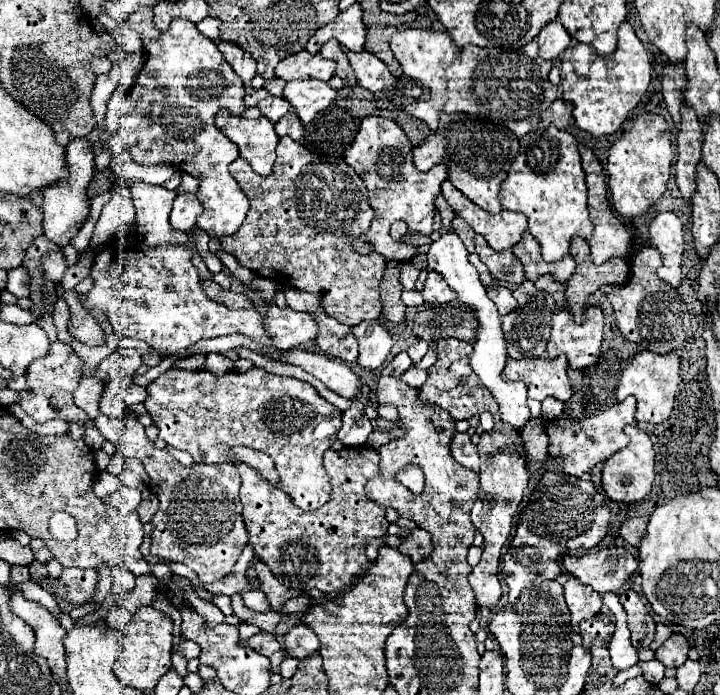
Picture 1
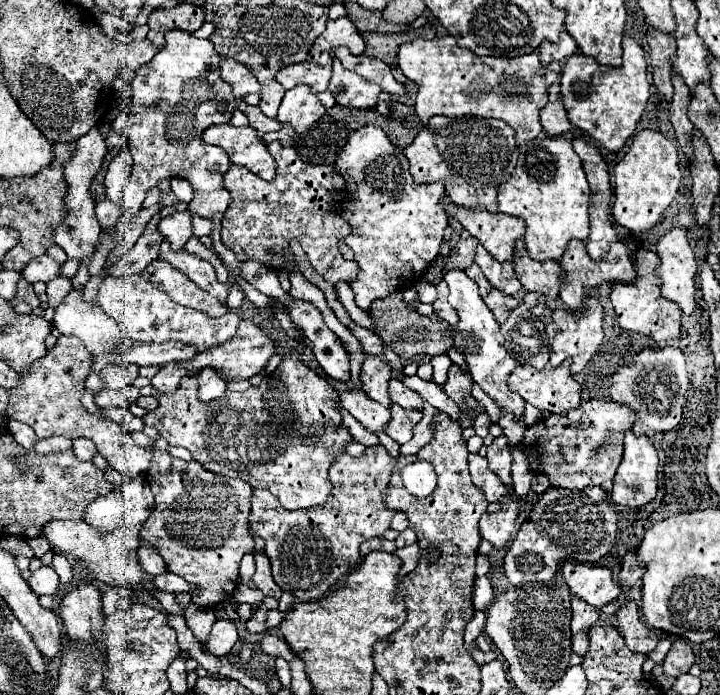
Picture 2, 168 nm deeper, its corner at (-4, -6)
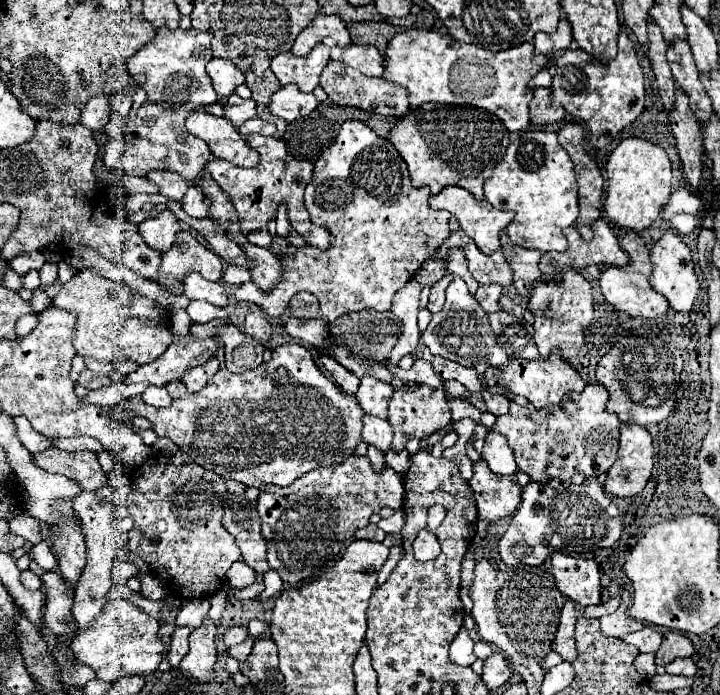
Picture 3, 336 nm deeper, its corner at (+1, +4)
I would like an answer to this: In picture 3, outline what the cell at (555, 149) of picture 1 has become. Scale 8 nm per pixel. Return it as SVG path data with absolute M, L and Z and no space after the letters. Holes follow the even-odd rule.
M528 130L518 142L510 144L504 160L484 182L486 200L498 210L512 210L516 216L506 234L512 244L538 252L564 252L568 248L564 228L578 218L578 186L574 164L560 148L554 132Z

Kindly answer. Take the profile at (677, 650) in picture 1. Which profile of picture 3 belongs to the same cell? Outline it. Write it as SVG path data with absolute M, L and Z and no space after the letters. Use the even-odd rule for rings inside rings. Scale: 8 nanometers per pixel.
M668 632L668 634L664 634L662 646L656 652L656 664L666 666L674 658L690 658L692 654L694 654L694 646L692 646L692 642L688 640L686 634Z

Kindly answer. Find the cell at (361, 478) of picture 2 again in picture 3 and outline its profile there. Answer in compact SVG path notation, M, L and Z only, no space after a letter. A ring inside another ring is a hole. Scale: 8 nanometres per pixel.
M352 456L344 464L332 468L316 468L304 474L300 480L294 480L294 484L286 488L272 484L264 486L258 496L256 508L262 520L262 536L268 544L270 568L274 568L288 586L296 586L304 580L316 580L320 574L336 564L336 560L344 554L346 546L354 540L354 532L368 526L372 514L380 512L382 506L390 506L394 510L402 508L402 492L402 476L398 476L392 468L376 474L366 456Z

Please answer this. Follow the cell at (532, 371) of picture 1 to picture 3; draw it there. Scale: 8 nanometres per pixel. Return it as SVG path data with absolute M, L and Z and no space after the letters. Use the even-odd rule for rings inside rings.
M550 354L545 360L511 359L506 366L498 369L489 367L483 378L486 386L495 386L497 382L500 387L506 387L514 394L522 394L536 408L544 408L550 404L556 406L556 404L560 404L560 400L566 392L570 392L570 390L582 392L586 388L586 382L580 378L580 374L560 354Z

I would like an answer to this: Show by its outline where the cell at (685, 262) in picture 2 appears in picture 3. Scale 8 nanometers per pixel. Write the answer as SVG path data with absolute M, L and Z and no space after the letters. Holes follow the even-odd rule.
M668 230L654 244L650 260L652 260L652 276L650 276L652 288L668 298L669 305L673 310L690 312L698 295L698 278L696 278L690 248L678 238L676 230Z

